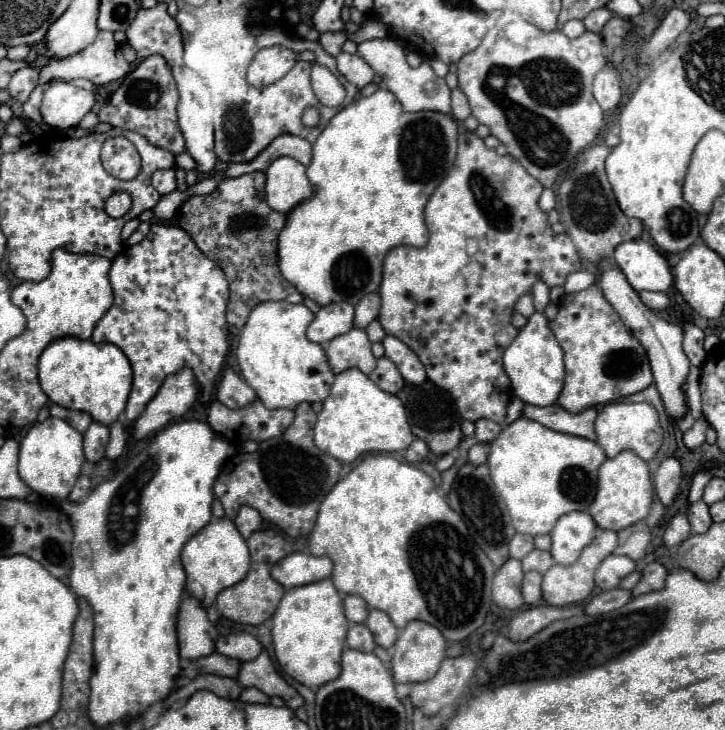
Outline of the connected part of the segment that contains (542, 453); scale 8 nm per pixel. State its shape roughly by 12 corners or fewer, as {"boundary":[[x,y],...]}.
{"boundary":[[517,418],[487,464],[515,530],[591,506],[593,440]]}

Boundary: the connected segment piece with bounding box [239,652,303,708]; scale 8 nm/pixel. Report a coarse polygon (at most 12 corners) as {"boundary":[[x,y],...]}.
{"boundary":[[267,652],[241,666],[239,682],[267,696],[281,696],[289,708],[303,698],[273,668]]}

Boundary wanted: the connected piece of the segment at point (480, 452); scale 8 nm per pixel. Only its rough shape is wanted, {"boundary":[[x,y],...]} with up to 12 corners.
{"boundary":[[483,444],[469,450],[469,462],[479,466],[487,460]]}

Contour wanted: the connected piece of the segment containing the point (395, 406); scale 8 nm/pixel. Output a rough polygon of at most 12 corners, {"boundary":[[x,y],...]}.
{"boundary":[[359,368],[335,376],[315,446],[351,464],[413,442],[403,402]]}

